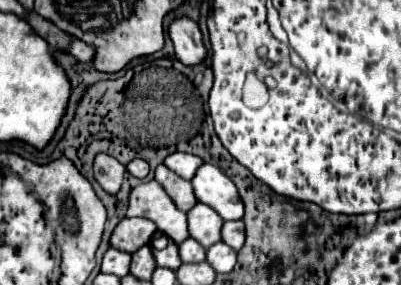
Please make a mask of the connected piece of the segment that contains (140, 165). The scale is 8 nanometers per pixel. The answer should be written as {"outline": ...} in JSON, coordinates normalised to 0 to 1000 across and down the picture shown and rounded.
{"outline":[[[329,558],[314,593],[319,593],[334,621],[344,621],[344,628],[369,621],[369,607],[374,607],[374,586],[369,586],[369,572],[364,572],[359,558]]]}

